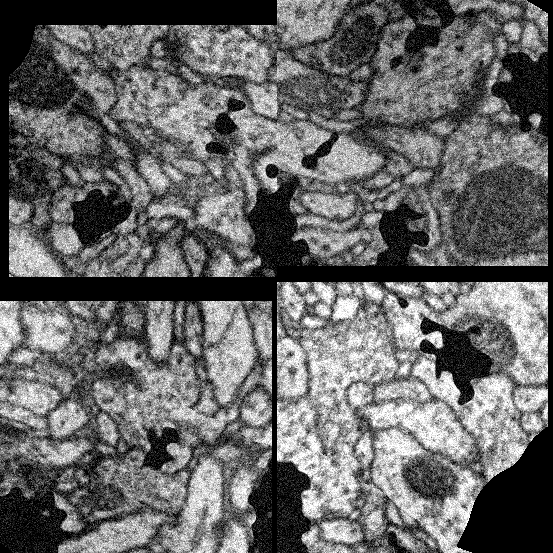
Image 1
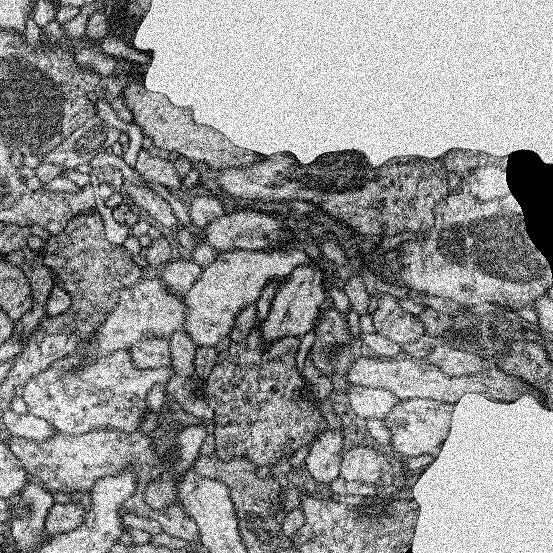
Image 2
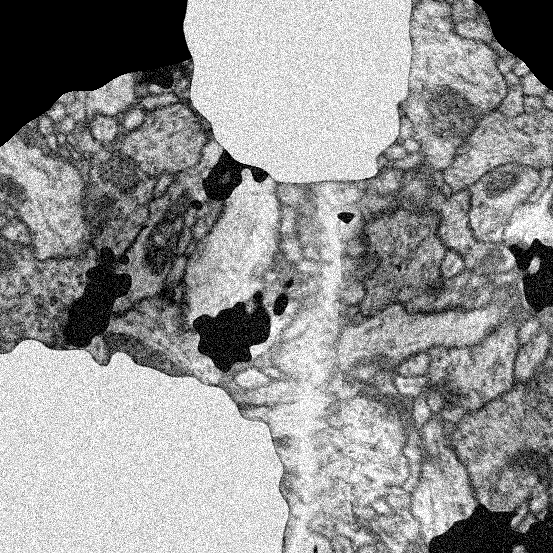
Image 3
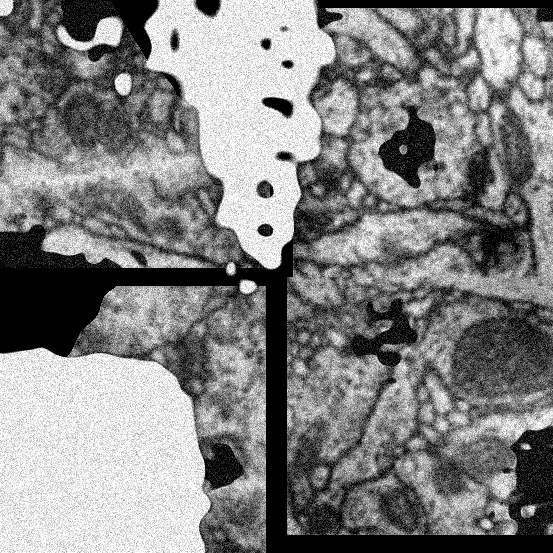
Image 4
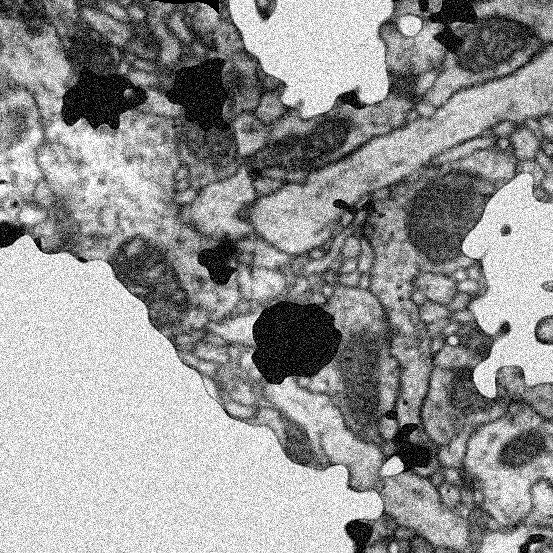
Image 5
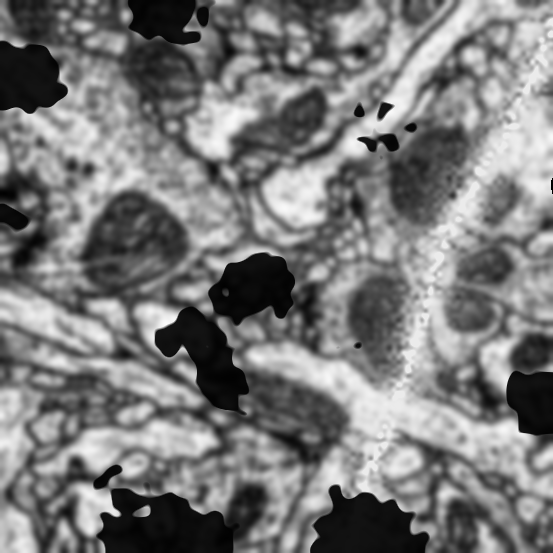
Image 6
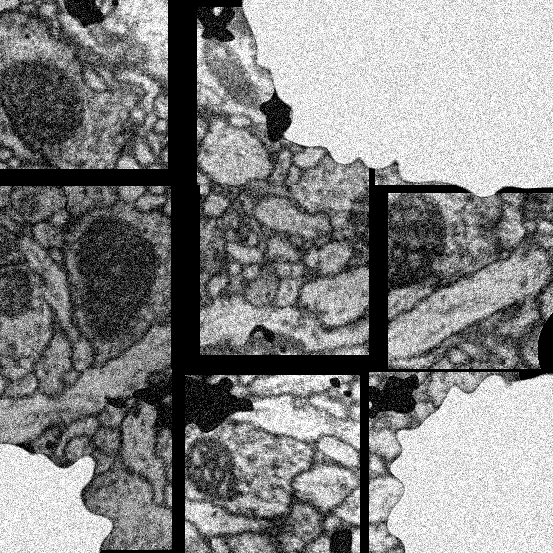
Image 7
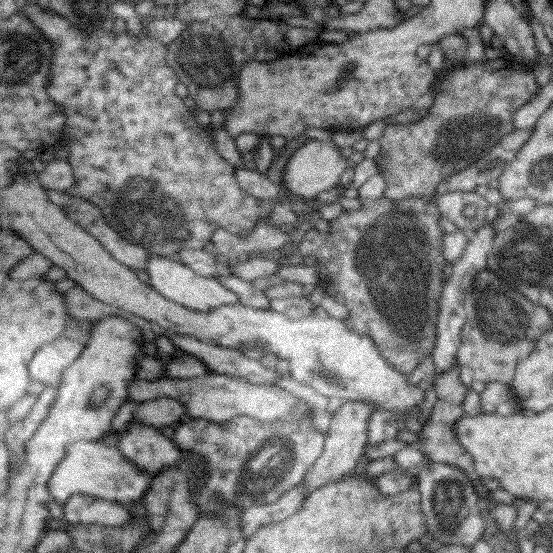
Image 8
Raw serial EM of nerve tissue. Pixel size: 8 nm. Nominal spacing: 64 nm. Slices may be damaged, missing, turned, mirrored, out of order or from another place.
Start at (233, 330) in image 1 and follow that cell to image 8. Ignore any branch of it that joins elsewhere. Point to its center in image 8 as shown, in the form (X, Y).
(175, 281)

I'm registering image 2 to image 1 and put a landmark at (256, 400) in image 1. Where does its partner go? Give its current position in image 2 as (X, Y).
(161, 340)

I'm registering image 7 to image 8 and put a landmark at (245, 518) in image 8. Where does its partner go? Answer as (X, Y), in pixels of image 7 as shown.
(215, 516)

